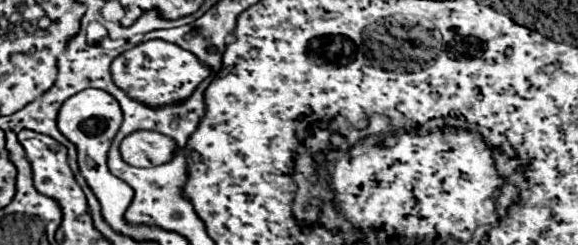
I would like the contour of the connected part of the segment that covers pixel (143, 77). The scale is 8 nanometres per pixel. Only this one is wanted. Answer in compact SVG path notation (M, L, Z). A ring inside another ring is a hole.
M152 39L118 55L112 61L110 73L114 83L132 99L152 107L160 107L188 99L198 83L210 75L210 69L204 67L190 51L162 39Z

